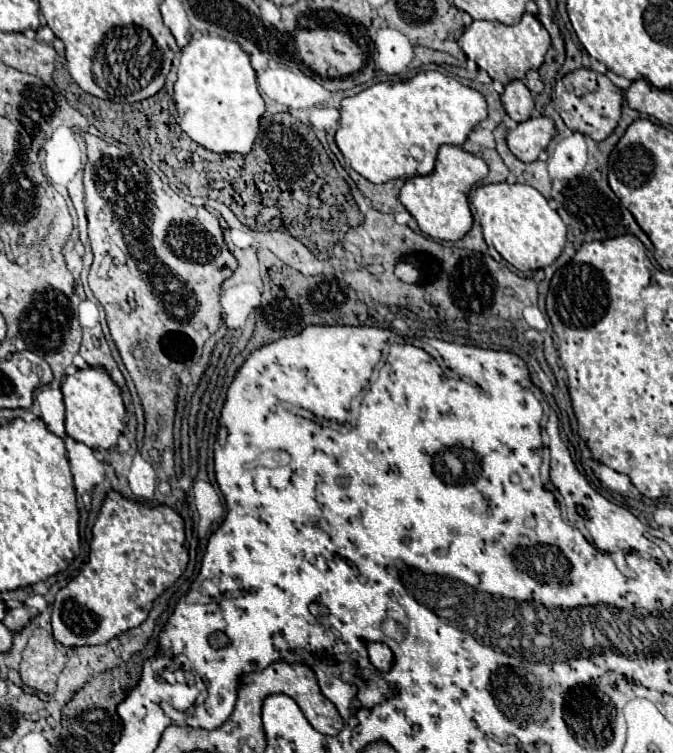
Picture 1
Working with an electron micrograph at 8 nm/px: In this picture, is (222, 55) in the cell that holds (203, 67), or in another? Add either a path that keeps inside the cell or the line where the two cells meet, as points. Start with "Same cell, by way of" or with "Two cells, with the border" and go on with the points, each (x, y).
Same cell, by way of (211, 56)

